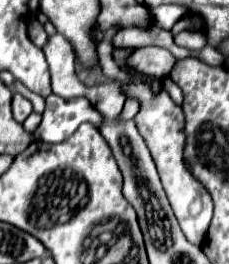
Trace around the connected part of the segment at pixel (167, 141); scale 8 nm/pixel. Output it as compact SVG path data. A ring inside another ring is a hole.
M133 83L133 85L125 85L127 97L137 97L141 101L141 111L137 113L135 121L137 127L155 159L161 183L165 187L165 193L169 197L169 203L173 207L173 213L185 233L185 237L195 243L197 247L203 245L203 239L207 235L207 227L211 223L211 215L213 215L213 203L211 203L211 195L207 193L207 189L191 175L191 171L187 169L185 161L183 161L183 145L185 145L185 119L183 119L183 111L179 105L175 105L175 101L161 91L159 95L155 95L147 83Z

